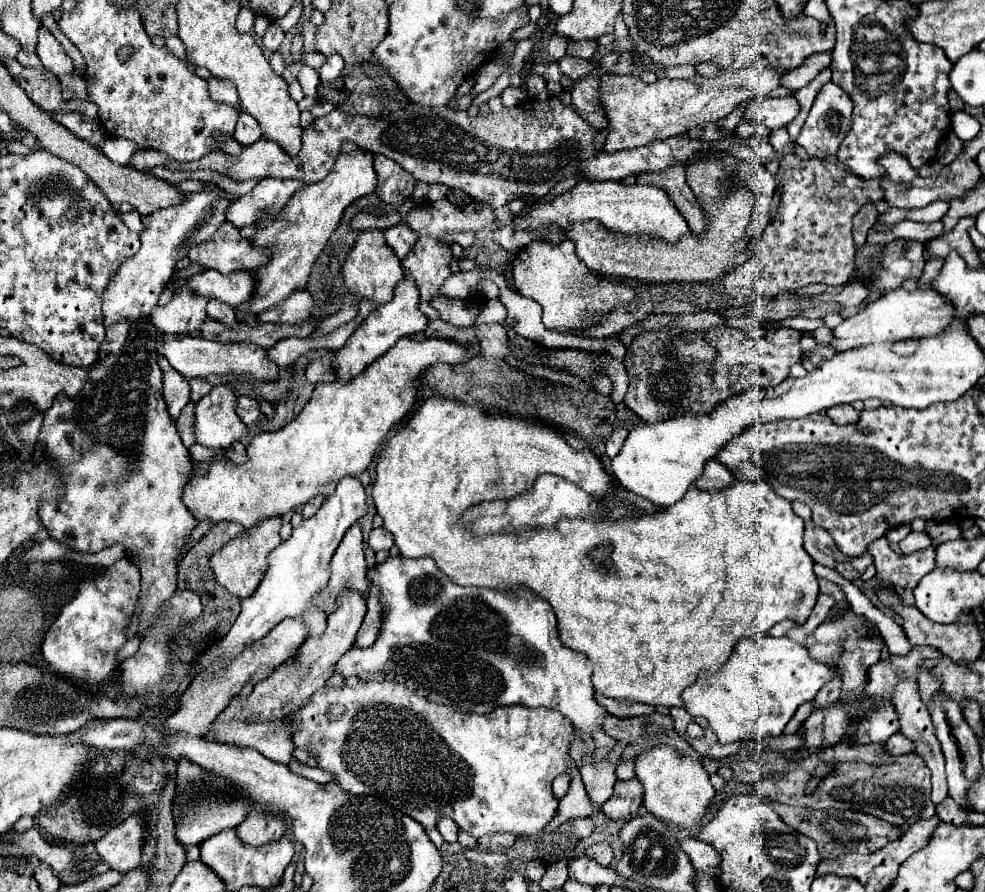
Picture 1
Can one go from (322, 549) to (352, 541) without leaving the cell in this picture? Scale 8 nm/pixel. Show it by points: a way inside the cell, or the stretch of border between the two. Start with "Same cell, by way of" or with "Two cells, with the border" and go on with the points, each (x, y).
Two cells, with the border (327, 617), (323, 611), (317, 610), (312, 605), (312, 601), (329, 583), (331, 560), (341, 540), (343, 540), (345, 532), (355, 522), (360, 521)

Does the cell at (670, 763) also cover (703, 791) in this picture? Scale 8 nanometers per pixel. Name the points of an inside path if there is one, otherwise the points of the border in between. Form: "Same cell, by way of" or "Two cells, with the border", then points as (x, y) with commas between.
Same cell, by way of (686, 777)

